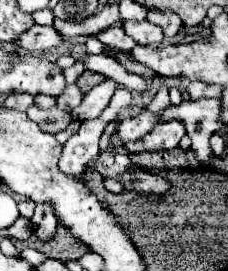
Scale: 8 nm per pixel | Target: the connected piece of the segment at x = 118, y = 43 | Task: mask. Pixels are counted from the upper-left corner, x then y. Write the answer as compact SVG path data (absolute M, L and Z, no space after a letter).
M113 25L101 33L97 33L97 39L109 47L115 47L115 49L123 49L123 51L131 51L137 43L123 31L121 25Z

